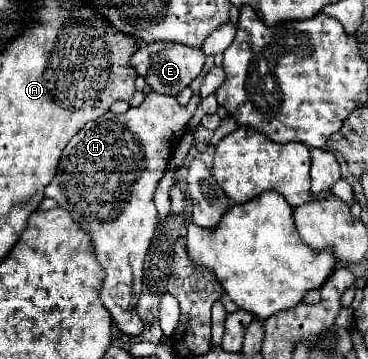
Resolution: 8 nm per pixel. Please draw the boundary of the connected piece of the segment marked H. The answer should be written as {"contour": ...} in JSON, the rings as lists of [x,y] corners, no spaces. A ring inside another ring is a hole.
{"contour":[[[159,93],[145,95],[145,101],[139,107],[131,107],[123,115],[115,115],[107,111],[95,121],[89,121],[63,149],[57,175],[45,187],[45,197],[55,199],[61,209],[69,211],[73,219],[83,219],[83,229],[89,235],[95,257],[99,265],[105,269],[105,279],[101,285],[101,301],[109,309],[115,325],[135,337],[143,333],[143,321],[135,311],[139,293],[141,293],[144,279],[144,261],[151,246],[155,225],[157,225],[157,209],[153,203],[153,191],[157,181],[161,179],[163,171],[167,169],[167,161],[171,159],[177,141],[185,133],[187,121],[193,117],[201,97],[193,95],[187,105],[179,105],[175,97],[165,97]]]}

